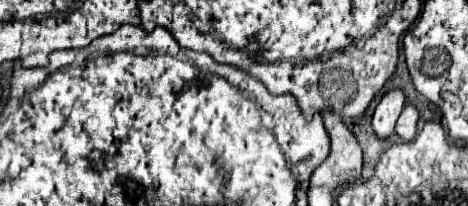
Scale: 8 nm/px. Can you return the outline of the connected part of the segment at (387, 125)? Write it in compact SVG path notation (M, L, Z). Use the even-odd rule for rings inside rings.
M400 89L386 91L380 103L376 105L374 117L372 117L372 127L378 137L386 139L388 135L394 133L394 125L404 109L404 93Z

